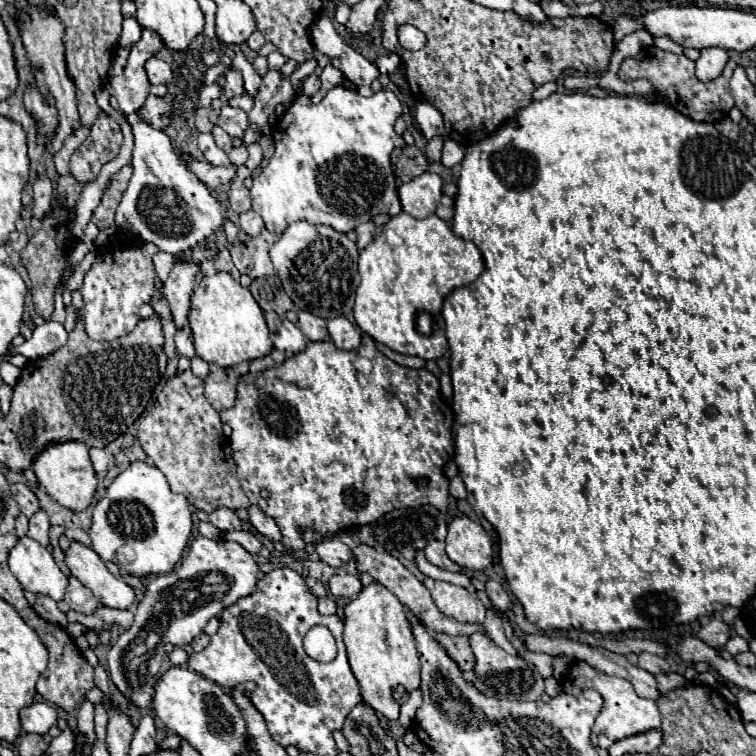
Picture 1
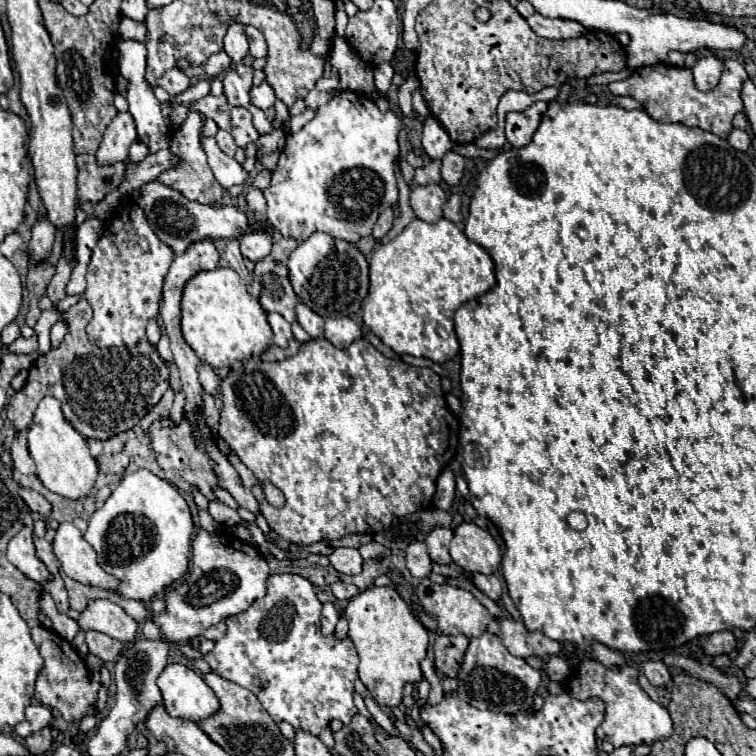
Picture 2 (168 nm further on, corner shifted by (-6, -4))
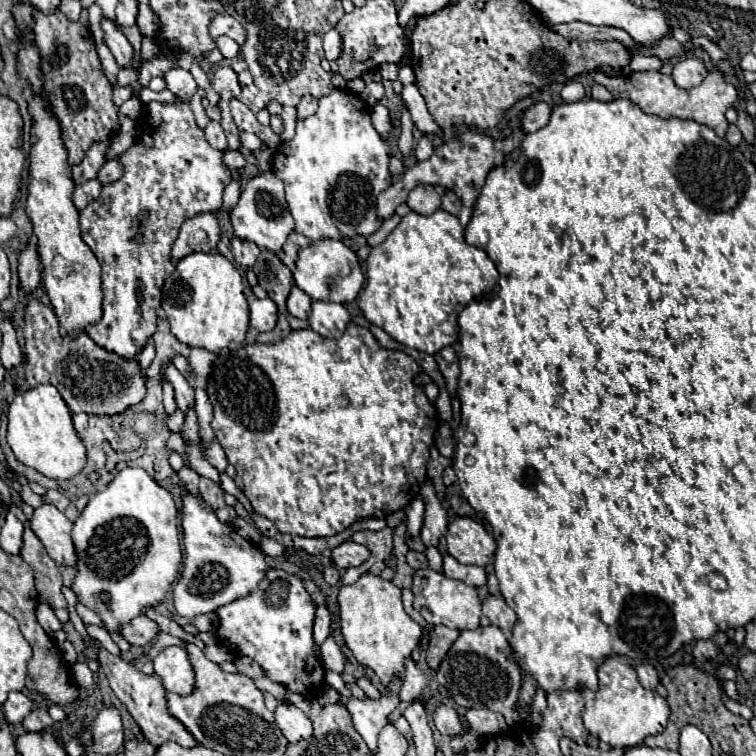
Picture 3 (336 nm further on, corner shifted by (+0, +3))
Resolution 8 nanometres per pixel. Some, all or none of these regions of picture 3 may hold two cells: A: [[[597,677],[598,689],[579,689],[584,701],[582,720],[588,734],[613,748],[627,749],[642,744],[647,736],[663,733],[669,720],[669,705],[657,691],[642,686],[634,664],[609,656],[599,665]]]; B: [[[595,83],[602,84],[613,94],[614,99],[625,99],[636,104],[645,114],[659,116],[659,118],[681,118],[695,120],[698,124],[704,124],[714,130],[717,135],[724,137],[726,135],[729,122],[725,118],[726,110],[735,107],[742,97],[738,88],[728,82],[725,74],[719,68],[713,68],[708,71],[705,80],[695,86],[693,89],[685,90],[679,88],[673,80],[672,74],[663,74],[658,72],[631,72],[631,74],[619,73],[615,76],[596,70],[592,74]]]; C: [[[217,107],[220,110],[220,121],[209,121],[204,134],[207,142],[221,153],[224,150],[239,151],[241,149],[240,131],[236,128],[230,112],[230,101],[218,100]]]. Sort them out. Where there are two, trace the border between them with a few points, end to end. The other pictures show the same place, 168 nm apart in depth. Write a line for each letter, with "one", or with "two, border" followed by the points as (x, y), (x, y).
A: one
B: one
C: two, border (220, 121), (225, 135), (228, 148)

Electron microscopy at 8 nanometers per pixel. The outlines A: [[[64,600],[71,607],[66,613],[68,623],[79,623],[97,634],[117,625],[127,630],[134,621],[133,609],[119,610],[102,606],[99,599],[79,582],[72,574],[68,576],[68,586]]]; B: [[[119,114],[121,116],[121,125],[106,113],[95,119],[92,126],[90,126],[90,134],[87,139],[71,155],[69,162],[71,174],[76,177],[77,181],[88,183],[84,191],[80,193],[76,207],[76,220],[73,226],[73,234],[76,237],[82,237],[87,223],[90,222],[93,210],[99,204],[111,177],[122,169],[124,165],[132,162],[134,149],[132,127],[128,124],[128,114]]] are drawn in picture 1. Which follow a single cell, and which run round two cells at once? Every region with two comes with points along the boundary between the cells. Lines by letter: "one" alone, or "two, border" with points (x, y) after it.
A: two, border (101, 606), (90, 613), (80, 613), (76, 610), (71, 610)
B: two, border (120, 125), (119, 128), (123, 139), (118, 153), (88, 183)

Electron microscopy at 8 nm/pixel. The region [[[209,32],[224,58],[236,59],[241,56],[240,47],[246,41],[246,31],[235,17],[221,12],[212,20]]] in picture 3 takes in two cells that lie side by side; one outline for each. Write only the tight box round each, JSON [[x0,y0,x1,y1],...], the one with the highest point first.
[[209,12,246,46],[215,36,241,58]]

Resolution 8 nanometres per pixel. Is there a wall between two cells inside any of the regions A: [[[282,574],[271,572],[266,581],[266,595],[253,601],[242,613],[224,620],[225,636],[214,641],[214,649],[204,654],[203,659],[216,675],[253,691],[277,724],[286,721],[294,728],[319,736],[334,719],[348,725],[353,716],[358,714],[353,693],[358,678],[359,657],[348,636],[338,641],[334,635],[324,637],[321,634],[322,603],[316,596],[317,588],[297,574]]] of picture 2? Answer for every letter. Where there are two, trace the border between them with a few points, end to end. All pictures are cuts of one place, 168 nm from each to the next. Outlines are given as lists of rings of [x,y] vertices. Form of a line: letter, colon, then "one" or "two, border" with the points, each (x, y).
A: one

